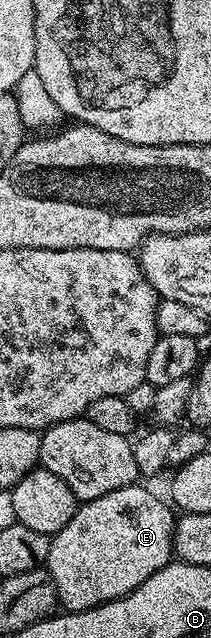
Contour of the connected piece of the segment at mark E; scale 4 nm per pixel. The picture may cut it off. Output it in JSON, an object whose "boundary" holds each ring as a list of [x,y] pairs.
{"boundary":[[[138,486],[85,500],[72,521],[52,536],[44,567],[52,577],[59,604],[66,611],[87,611],[124,597],[171,563],[175,512],[165,498]]]}

